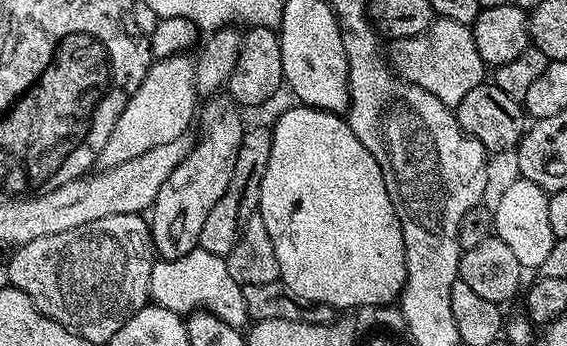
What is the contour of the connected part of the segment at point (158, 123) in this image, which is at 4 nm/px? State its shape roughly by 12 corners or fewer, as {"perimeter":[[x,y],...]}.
{"perimeter":[[155,58],[97,166],[176,141],[199,103],[194,59]]}

